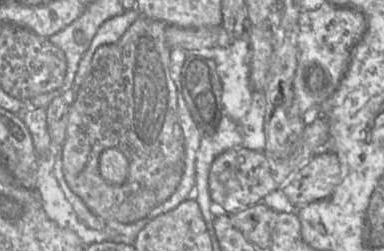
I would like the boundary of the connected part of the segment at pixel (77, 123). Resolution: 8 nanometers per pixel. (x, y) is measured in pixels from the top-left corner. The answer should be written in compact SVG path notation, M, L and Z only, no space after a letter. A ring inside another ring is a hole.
M146 16L138 18L123 34L123 36L113 44L100 46L94 53L89 74L78 89L70 106L69 119L64 142L62 144L61 160L64 178L69 188L87 206L87 208L97 217L106 221L116 221L120 223L134 223L145 218L156 206L156 194L168 175L176 165L179 165L185 156L185 141L177 115L177 90L170 75L170 52L171 48L166 42L165 31L169 24L152 19ZM106 149L117 149L127 159L129 173L126 181L121 185L112 185L106 182L99 171L99 158Z

